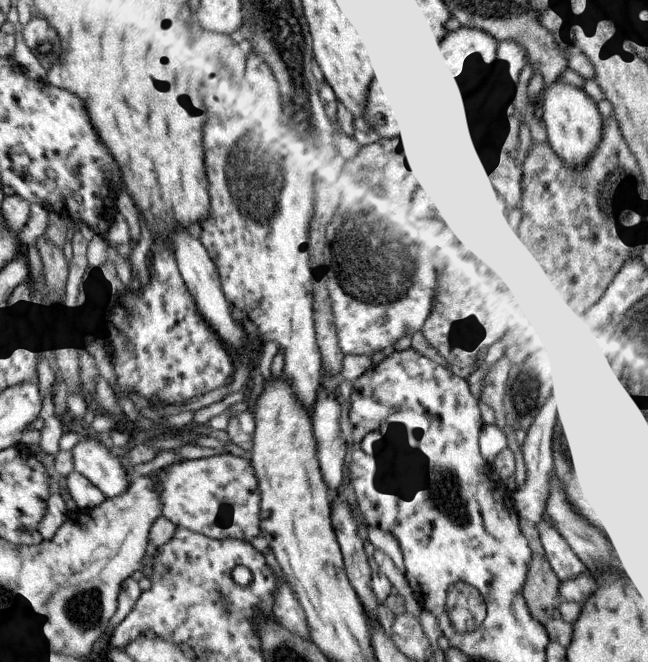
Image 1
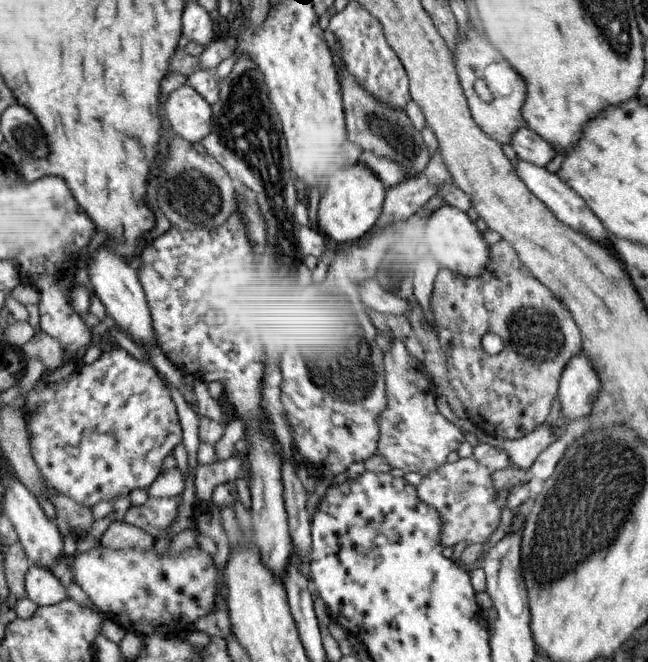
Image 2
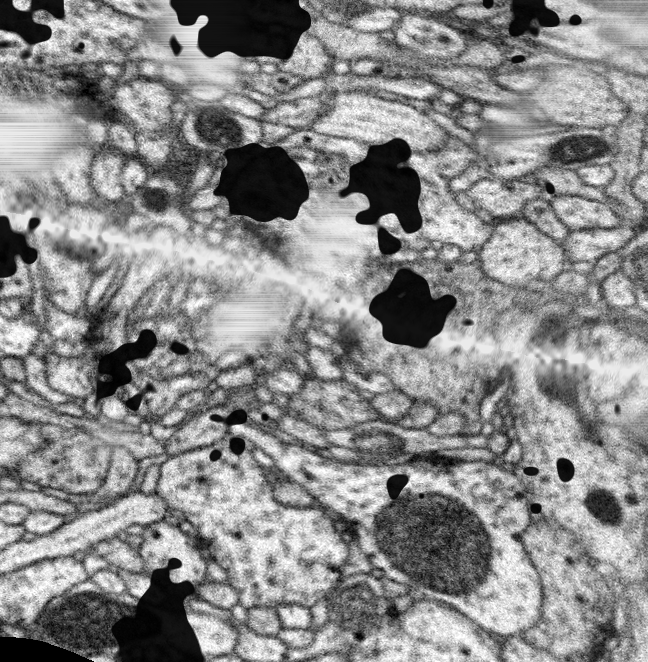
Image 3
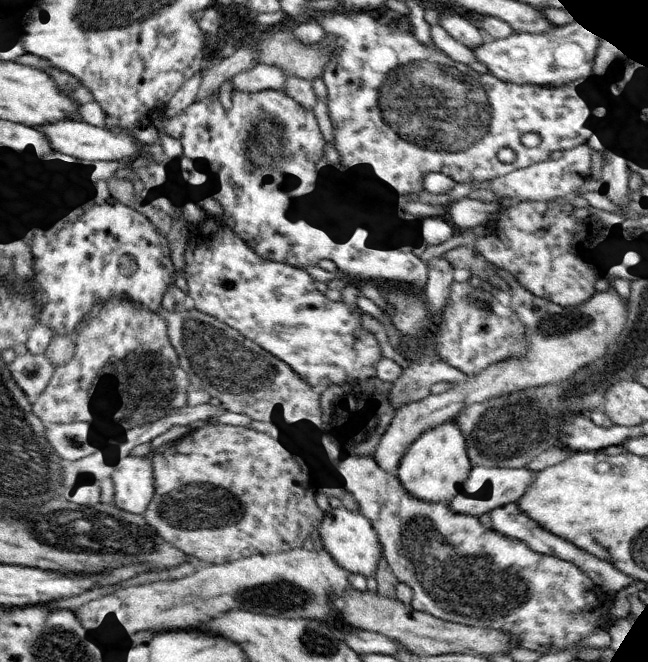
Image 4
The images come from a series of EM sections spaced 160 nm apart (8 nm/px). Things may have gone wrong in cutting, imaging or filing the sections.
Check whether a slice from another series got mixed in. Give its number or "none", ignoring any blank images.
3

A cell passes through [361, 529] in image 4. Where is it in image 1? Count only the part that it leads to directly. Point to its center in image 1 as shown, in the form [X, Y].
[574, 129]

